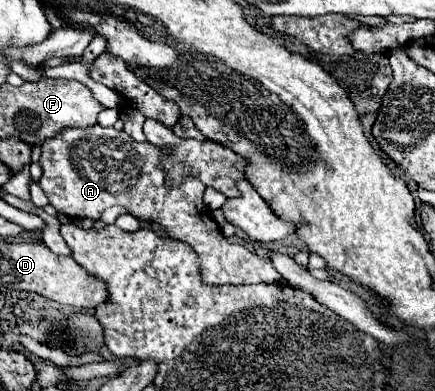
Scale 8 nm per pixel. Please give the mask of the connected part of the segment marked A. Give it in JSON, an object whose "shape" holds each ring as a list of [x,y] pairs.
{"shape":[[[100,124],[90,128],[64,128],[54,138],[44,140],[40,164],[44,168],[40,186],[58,212],[70,218],[100,218],[106,208],[122,206],[134,218],[158,224],[170,238],[188,244],[198,254],[200,280],[204,284],[222,286],[282,280],[270,260],[222,236],[202,202],[204,186],[196,178],[180,186],[180,190],[168,190],[164,186],[160,150],[150,142],[136,142],[126,132],[102,128]]]}

